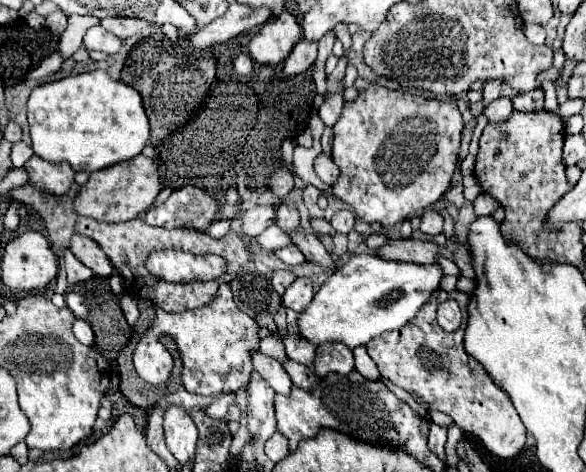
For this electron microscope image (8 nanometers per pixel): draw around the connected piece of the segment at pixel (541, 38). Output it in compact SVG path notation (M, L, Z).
M525 24L525 38L531 44L543 44L545 42L545 28L539 24Z

